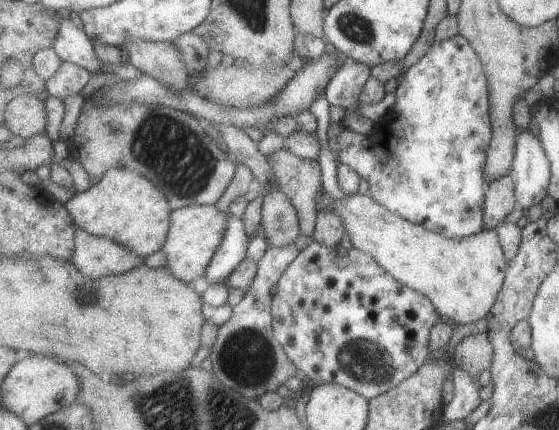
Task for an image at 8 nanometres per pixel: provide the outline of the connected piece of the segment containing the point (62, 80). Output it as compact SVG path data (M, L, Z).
M65 62L55 77L48 81L48 88L53 96L67 99L73 97L91 83L93 72L76 63Z

